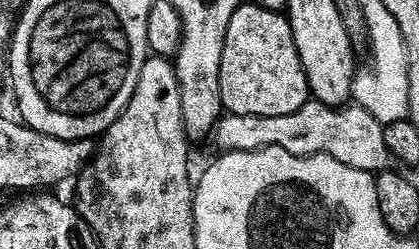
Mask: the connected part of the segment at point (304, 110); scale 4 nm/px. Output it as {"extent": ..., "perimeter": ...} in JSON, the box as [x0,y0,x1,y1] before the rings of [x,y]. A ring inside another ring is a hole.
{"extent":[213,100,393,172],"perimeter":[[[308,100],[297,108],[297,112],[289,112],[285,116],[241,116],[240,114],[224,113],[220,117],[213,131],[216,151],[226,152],[229,150],[260,150],[266,146],[280,146],[285,152],[306,156],[309,154],[324,154],[333,156],[333,160],[341,160],[341,164],[349,164],[349,168],[361,168],[378,172],[390,170],[393,166],[393,159],[389,148],[385,144],[383,135],[384,123],[378,122],[365,108],[354,104],[338,106],[326,106],[324,102]]]}

